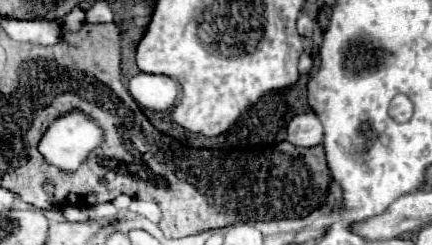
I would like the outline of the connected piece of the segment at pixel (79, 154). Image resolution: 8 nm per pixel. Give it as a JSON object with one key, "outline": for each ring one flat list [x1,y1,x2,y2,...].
{"outline":[[70,112,54,120,40,140,40,152,46,162,62,168,76,170,90,150,100,146,102,130,96,120,82,112]]}

